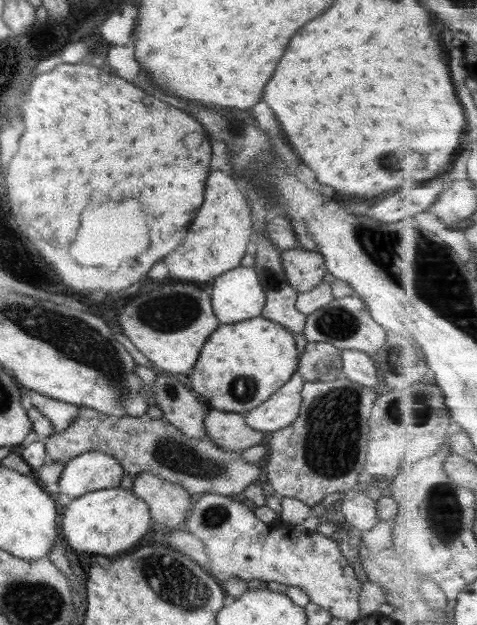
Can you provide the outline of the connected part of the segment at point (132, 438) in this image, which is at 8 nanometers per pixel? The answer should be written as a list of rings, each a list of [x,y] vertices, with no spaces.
[[[80,406],[75,420],[61,432],[56,432],[51,436],[42,439],[45,445],[47,458],[49,461],[67,461],[76,458],[88,451],[104,452],[118,461],[118,464],[133,479],[143,473],[150,473],[158,478],[179,484],[186,489],[188,494],[196,497],[202,494],[212,494],[232,496],[243,493],[244,489],[252,483],[264,482],[264,472],[262,462],[258,465],[248,463],[242,458],[240,451],[226,451],[218,447],[208,437],[194,439],[182,433],[177,427],[174,427],[168,420],[153,419],[146,412],[138,417],[132,416],[113,416],[100,413],[89,407]]]

